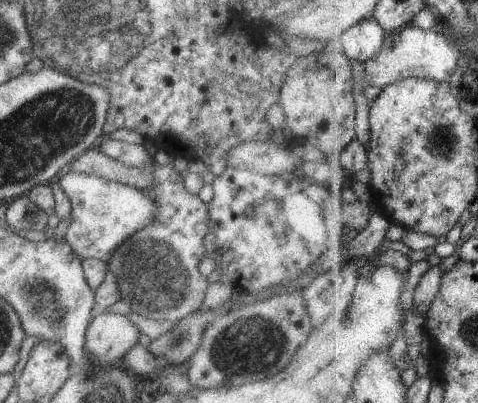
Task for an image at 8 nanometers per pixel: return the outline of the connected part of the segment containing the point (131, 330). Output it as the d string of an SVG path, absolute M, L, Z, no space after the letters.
M101 312L87 325L85 353L96 368L113 366L125 351L138 344L139 336L139 329L126 316Z

